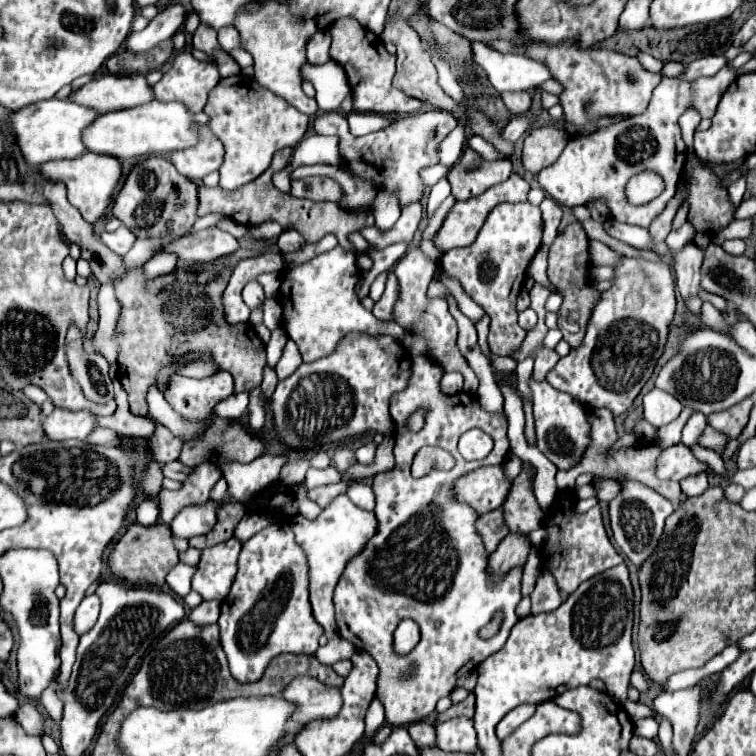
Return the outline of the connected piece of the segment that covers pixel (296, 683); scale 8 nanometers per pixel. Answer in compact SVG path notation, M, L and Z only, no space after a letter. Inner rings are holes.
M296 677L286 687L282 697L296 703L298 709L292 719L300 725L316 719L334 719L342 707L340 689L324 685L312 677Z

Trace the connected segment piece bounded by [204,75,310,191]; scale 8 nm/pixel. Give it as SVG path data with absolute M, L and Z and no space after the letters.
M246 75L226 77L210 91L204 111L210 115L210 129L224 145L224 163L220 167L220 187L224 191L238 189L270 167L276 151L296 147L306 133L310 117L288 105L280 95L262 87Z

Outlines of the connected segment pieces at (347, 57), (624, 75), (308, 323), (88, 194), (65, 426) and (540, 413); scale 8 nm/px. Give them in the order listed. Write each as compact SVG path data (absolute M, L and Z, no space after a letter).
M341 17L330 27L332 45L330 57L346 71L350 89L352 89L352 103L354 111L374 111L374 113L418 113L424 103L414 99L400 89L392 87L392 77L396 73L396 55L390 55L380 37L372 35L366 27L353 17Z
M562 43L558 47L532 45L526 51L526 57L534 61L544 61L552 75L564 85L564 93L560 95L560 105L564 107L564 121L582 131L574 131L574 135L592 135L598 131L598 121L602 117L630 117L646 111L654 87L660 83L660 75L646 71L636 57L620 55L606 49L578 49L574 43Z
M334 247L328 253L314 257L312 261L282 271L282 285L278 301L284 307L284 329L288 337L298 345L304 361L316 361L332 353L344 333L370 333L370 335L394 335L402 339L404 329L396 323L382 325L372 311L368 311L356 297L356 283L360 279L360 267L356 263L356 251Z
M90 151L70 161L48 161L40 165L40 171L44 171L44 175L52 175L52 179L62 179L66 183L68 201L82 213L88 223L96 223L106 215L112 203L112 193L122 181L122 163L116 157Z
M54 409L44 419L44 431L52 441L66 441L66 439L84 441L96 427L98 427L98 417L92 411Z
M530 381L532 387L532 405L534 405L534 425L536 425L536 437L538 437L538 449L558 467L558 469L572 469L588 441L590 441L590 427L584 415L584 407L574 401L568 393L562 393L558 389L554 389L548 383L538 383L538 381Z

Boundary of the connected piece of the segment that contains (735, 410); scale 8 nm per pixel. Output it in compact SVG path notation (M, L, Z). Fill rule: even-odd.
M748 397L748 399L744 399L742 403L730 407L728 411L724 411L724 413L720 413L720 415L710 415L710 417L708 417L708 423L710 423L714 429L724 431L726 435L730 435L730 439L736 439L736 437L742 433L742 429L746 427L746 423L748 423L748 419L750 419L752 407L754 407L754 399Z

